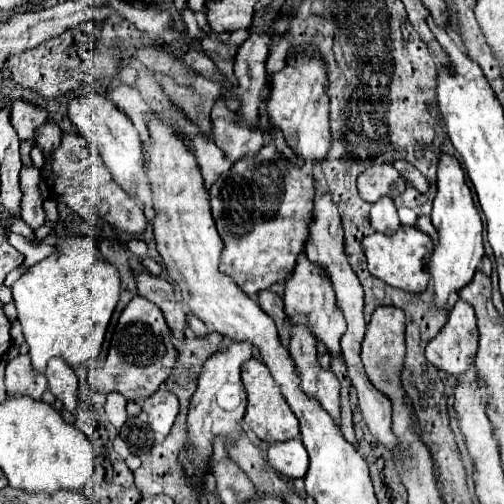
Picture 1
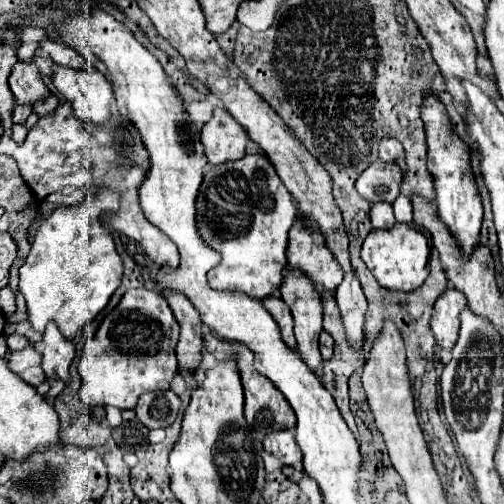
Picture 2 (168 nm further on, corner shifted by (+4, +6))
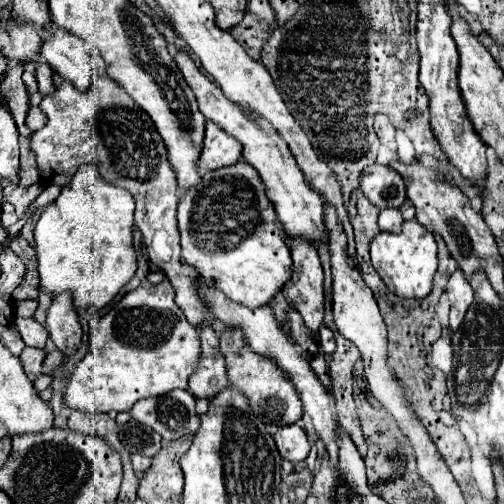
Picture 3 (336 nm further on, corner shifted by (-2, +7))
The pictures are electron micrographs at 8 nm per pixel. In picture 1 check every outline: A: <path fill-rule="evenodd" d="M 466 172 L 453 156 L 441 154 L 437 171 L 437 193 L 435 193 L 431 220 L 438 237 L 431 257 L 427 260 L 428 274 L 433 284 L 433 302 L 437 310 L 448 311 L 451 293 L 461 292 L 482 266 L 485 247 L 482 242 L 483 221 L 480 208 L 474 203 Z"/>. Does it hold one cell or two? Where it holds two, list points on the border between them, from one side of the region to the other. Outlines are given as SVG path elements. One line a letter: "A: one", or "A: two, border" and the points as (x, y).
A: one

